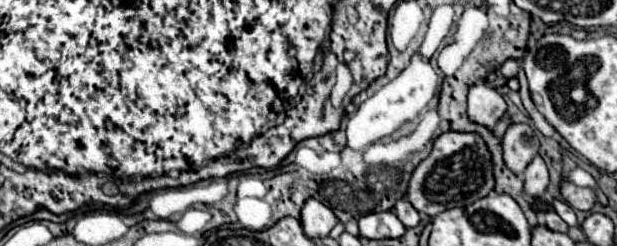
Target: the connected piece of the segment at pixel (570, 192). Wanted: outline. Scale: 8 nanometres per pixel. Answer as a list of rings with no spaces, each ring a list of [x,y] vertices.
[[[561,180],[559,192],[561,192],[561,200],[565,200],[571,208],[583,210],[583,212],[589,212],[595,206],[595,200],[597,200],[595,188],[579,188],[579,186],[575,186],[573,182],[567,182],[567,180]]]

